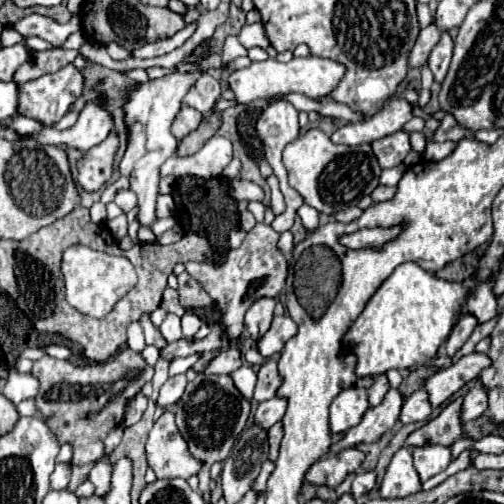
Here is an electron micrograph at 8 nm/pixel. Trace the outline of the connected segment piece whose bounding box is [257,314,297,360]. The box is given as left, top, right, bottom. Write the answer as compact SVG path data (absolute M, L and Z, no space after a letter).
M283 314L283 316L275 316L273 322L271 322L271 328L257 340L257 350L259 354L267 360L267 358L273 358L277 356L285 342L297 334L297 324L289 318L289 314Z

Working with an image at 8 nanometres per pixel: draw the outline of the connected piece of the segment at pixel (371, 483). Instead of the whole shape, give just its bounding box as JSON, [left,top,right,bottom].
[351,470,375,500]

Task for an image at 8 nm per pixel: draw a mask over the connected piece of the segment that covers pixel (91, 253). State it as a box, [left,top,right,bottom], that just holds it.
[61,245,137,318]

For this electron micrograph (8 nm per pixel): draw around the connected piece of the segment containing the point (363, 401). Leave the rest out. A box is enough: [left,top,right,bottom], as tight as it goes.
[331,386,369,432]

